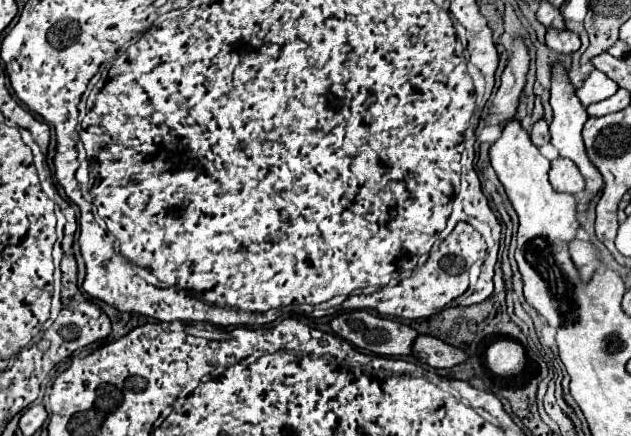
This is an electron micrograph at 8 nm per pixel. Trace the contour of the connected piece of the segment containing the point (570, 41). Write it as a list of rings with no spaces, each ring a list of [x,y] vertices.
[[[549,28],[547,30],[547,36],[545,36],[545,44],[549,50],[557,52],[557,54],[573,54],[575,50],[579,50],[581,42],[579,42],[579,36],[569,32],[569,30],[553,30]]]

